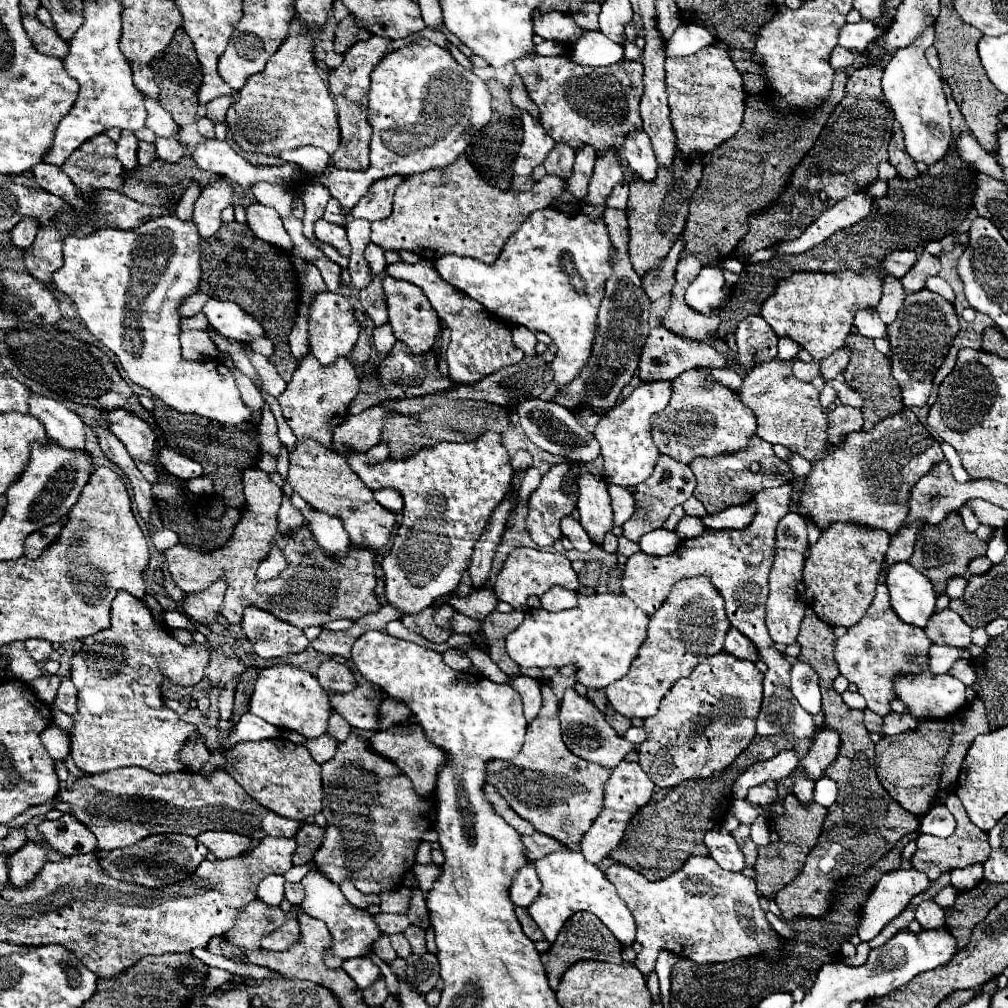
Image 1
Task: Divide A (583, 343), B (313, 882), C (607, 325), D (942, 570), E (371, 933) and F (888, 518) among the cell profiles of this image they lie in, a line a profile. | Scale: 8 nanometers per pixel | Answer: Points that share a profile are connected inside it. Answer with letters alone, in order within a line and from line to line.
A
B E
C
D
F

